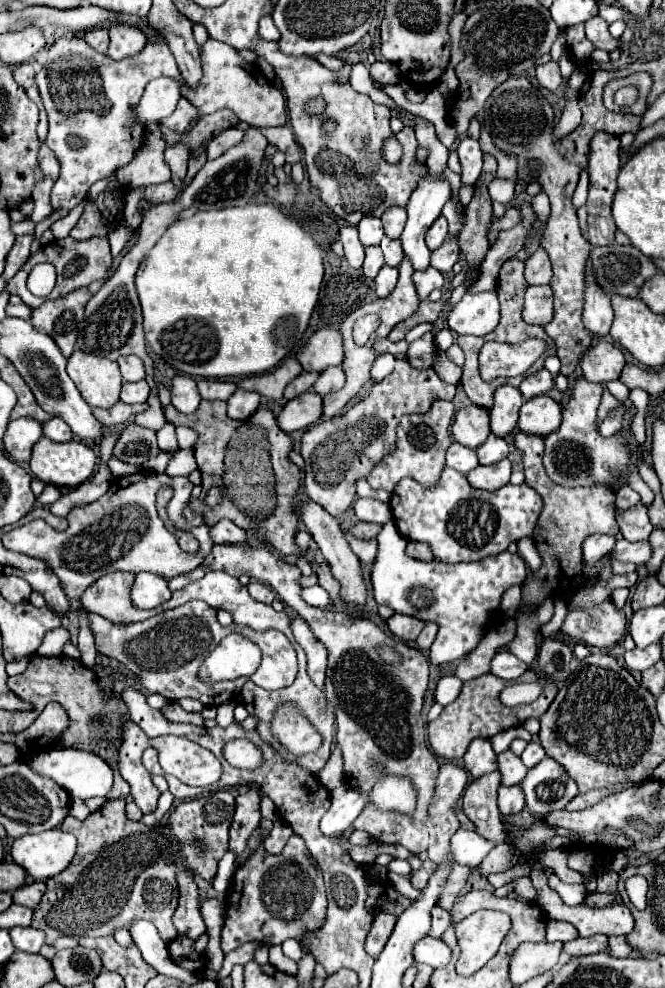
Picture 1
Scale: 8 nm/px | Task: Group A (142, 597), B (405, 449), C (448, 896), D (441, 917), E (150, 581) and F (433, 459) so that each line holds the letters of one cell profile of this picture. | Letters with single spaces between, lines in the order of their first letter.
A E
B F
C
D

